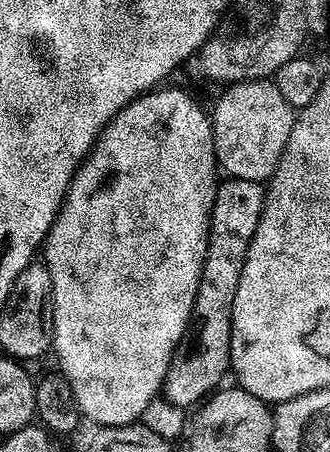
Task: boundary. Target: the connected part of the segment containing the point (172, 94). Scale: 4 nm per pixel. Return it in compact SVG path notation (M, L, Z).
M158 87L148 93L142 93L141 96L135 98L131 103L123 106L119 112L110 119L109 124L98 135L97 141L94 142L92 149L85 154L85 159L81 166L77 168L73 178L69 181L69 190L65 193L65 199L61 203L60 209L57 210L57 217L53 220L52 227L49 228L49 234L45 236L43 242L43 253L45 249L45 257L43 256L43 264L49 268L51 275L51 283L53 284L53 299L51 302L51 312L53 314L53 344L52 352L57 352L57 361L61 376L67 379L67 383L71 387L71 391L75 391L75 403L79 403L82 418L94 421L94 426L104 427L106 425L131 425L140 422L143 411L147 405L159 397L162 392L165 376L167 375L167 367L173 358L175 347L181 341L181 336L185 333L185 328L189 325L189 316L193 313L193 304L195 303L195 295L197 294L197 284L201 278L201 268L205 262L207 255L207 247L209 246L209 220L211 219L211 207L215 203L215 195L219 184L219 166L217 164L217 156L215 155L215 143L213 142L213 123L208 112L201 110L201 105L189 93L184 93L181 89L165 89L166 87Z

